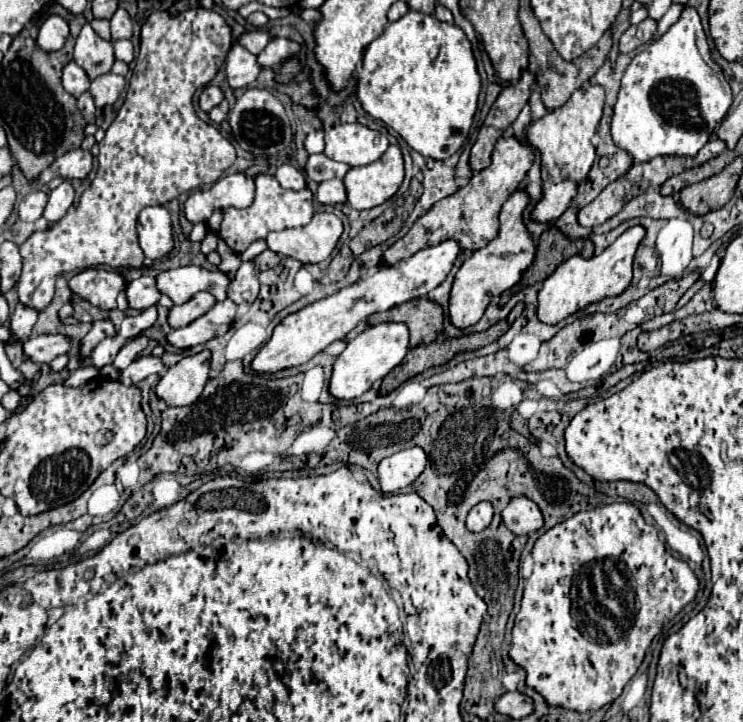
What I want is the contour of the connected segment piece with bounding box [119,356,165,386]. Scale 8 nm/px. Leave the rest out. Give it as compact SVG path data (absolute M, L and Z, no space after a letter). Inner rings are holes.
M139 356L133 364L129 364L129 366L121 372L119 380L121 380L125 386L133 386L133 384L145 380L149 374L159 374L159 372L163 372L163 368L165 368L165 366L163 366L163 360L161 360L161 358L157 358L157 356Z

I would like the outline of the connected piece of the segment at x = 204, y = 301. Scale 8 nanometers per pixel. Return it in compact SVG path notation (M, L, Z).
M197 292L189 302L181 304L181 306L173 306L169 310L167 322L171 328L181 328L185 324L191 324L199 316L203 316L215 302L217 300L209 292Z

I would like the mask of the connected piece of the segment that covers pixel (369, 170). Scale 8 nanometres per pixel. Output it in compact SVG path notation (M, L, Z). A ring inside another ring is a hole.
M389 146L373 164L351 168L343 182L351 208L369 210L383 204L403 182L403 154L399 146Z

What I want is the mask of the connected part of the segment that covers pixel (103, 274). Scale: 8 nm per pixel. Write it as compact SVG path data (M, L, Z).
M89 268L75 274L69 280L69 286L75 294L89 300L93 306L111 310L117 308L117 296L125 290L125 278L113 270Z

